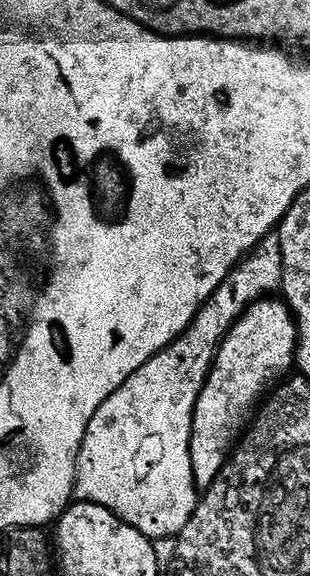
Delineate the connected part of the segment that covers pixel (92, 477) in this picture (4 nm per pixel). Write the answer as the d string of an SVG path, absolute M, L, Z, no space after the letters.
M275 235L267 236L257 248L252 249L236 269L218 286L218 290L206 301L196 314L192 325L174 343L163 348L157 356L147 360L139 370L130 374L88 423L84 441L80 447L80 457L76 460L75 495L89 504L101 504L109 508L115 516L134 526L143 536L179 537L181 530L190 522L198 503L198 485L192 472L190 446L192 445L192 415L204 381L216 359L220 341L232 329L236 319L257 300L271 297L281 291L284 283L282 270L282 250Z

